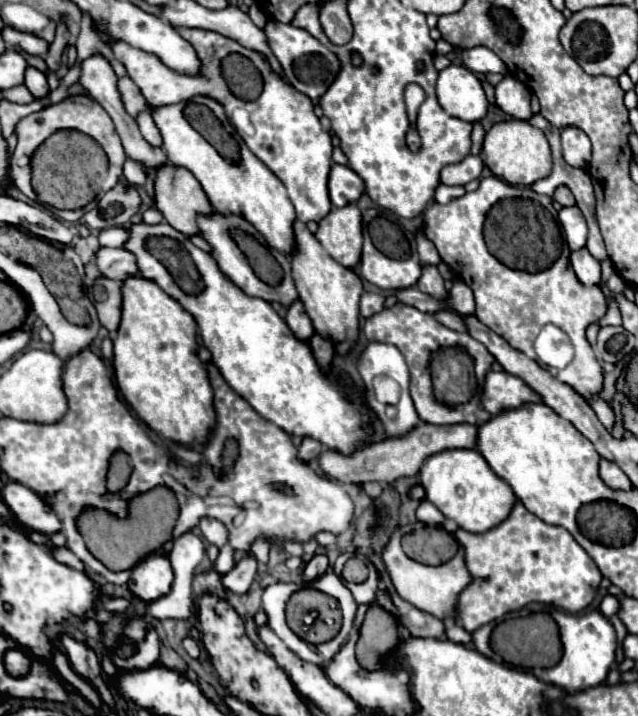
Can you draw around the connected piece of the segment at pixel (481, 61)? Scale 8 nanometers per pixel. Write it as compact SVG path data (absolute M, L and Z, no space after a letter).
M476 46L462 50L462 62L468 70L478 72L478 74L488 74L488 72L506 72L504 62L486 46Z

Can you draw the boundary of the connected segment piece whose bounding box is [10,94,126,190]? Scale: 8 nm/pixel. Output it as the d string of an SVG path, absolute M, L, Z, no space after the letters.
M82 94L82 96L68 96L66 100L52 104L52 106L46 106L40 112L30 114L16 124L14 132L18 136L18 144L16 144L16 150L10 158L10 178L12 178L12 184L16 188L30 188L30 158L32 158L34 150L56 130L78 130L82 134L92 136L104 148L104 152L108 154L108 160L110 160L110 172L106 178L108 188L106 190L116 186L116 182L122 176L122 164L126 160L126 154L124 154L122 144L120 144L120 136L116 136L116 128L112 124L112 118L108 116L108 112L104 112L104 108L100 104L96 104L96 100Z

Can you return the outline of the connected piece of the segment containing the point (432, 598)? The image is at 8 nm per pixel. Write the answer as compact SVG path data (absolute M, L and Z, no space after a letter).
M408 525L406 528L399 527L392 534L392 538L390 538L390 542L388 542L388 546L384 548L384 554L382 554L382 560L384 560L386 568L388 568L388 574L392 578L392 584L396 588L398 596L404 598L406 602L410 602L412 606L416 606L418 610L432 614L438 620L446 620L446 618L454 620L456 618L458 596L460 596L460 592L468 584L472 584L472 574L466 568L464 552L460 550L450 562L446 562L442 566L424 566L424 564L420 564L416 560L410 560L404 554L404 550L400 546L400 538L405 534L405 529L413 530L413 526Z

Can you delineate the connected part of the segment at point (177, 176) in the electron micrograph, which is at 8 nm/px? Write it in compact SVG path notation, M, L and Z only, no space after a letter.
M162 166L156 170L154 176L154 190L156 190L156 208L164 214L164 220L176 228L178 232L186 234L186 236L194 236L200 234L196 216L198 214L206 214L210 216L214 210L200 186L200 182L184 168L176 168L176 166Z

